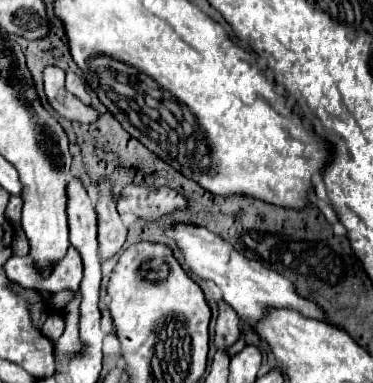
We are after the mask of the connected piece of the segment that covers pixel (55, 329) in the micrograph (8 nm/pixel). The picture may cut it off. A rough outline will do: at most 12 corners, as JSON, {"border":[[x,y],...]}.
{"border":[[49,314],[43,324],[43,334],[57,340],[65,330],[61,314]]}

